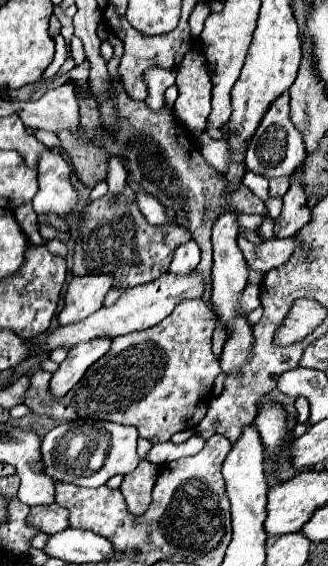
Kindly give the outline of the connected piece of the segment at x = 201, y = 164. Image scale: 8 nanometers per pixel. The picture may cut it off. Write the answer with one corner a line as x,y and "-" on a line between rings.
115,84
117,90
117,112
121,114
121,134
111,136
105,134
105,148
97,148
93,144
93,134
95,128
101,126
99,114
97,114
97,104
95,98
79,102
81,108
81,124
85,132
89,134
89,144
77,142
73,134
69,132
59,132
59,140
63,150
73,162
73,168
77,172
77,178
83,180
85,186
95,186
95,182
107,178
107,154
115,156
127,156
129,158
129,182
133,186
141,186
145,192
149,192
155,198
161,198
161,204
167,208
175,210
175,218
179,226
185,226
193,240
197,240
201,248
201,262
197,270
203,274
207,282
207,292
203,300
211,306
209,302
209,292
211,292
211,228
213,222
219,214
227,212
245,212
245,214
257,214
264,216
268,214
263,206
263,202
251,194
251,190
243,184
231,184
221,172
217,172
213,166
209,166
201,152
197,150
195,140
189,136
189,132
183,128
183,124
177,122
175,114
171,108
165,110
149,110
145,102
135,102
125,94
125,88
121,84

